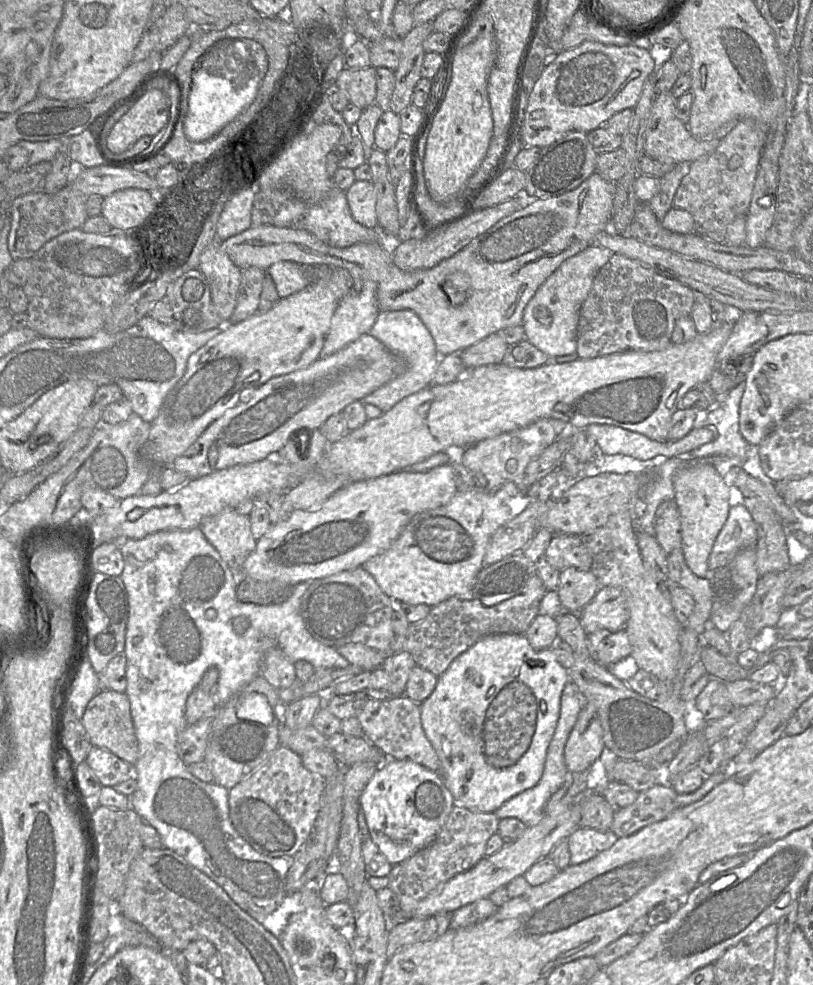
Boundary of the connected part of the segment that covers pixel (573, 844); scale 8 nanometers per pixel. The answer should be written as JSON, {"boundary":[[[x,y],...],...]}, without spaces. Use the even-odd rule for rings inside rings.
{"boundary":[[[579,826],[567,840],[570,851],[570,864],[577,865],[610,848],[617,838],[610,831],[599,831]]]}

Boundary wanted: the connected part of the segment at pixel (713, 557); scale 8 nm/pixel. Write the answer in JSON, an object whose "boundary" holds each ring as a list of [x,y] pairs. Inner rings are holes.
{"boundary":[[[743,504],[730,506],[728,517],[717,535],[708,560],[708,573],[729,565],[738,553],[755,548],[758,529]]]}

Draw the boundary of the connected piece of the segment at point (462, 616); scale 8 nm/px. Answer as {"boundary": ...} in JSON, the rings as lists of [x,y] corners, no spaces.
{"boundary":[[[522,549],[519,554],[509,555],[489,566],[485,566],[477,574],[467,591],[431,607],[429,614],[421,622],[410,623],[404,634],[396,636],[390,654],[401,651],[409,652],[416,665],[439,677],[456,657],[469,649],[480,638],[491,634],[524,634],[538,615],[539,603],[546,592],[547,590],[537,574],[536,563],[530,561],[523,554]]]}

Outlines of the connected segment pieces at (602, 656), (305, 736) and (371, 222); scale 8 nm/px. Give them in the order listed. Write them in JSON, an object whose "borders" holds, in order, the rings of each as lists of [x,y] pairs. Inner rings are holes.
{"borders":[[[[625,629],[617,632],[596,630],[588,634],[587,647],[590,657],[606,668],[624,657],[631,656],[632,652]]],[[[281,723],[279,740],[280,745],[301,756],[313,749],[325,749],[327,737],[318,732],[312,725],[299,730],[292,730],[285,723]]],[[[355,181],[346,190],[352,217],[367,228],[378,228],[377,191],[372,181]]]]}

